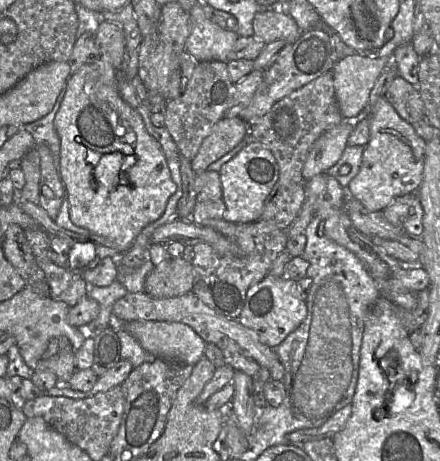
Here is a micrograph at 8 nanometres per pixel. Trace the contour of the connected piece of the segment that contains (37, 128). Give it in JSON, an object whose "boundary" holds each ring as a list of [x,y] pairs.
{"boundary":[[[66,88],[60,91],[53,109],[44,117],[34,122],[22,126],[22,129],[28,131],[35,140],[35,145],[46,145],[50,148],[54,164],[59,172],[59,156],[60,156],[60,138],[54,126],[55,116],[60,108],[62,100],[65,96]]]}

